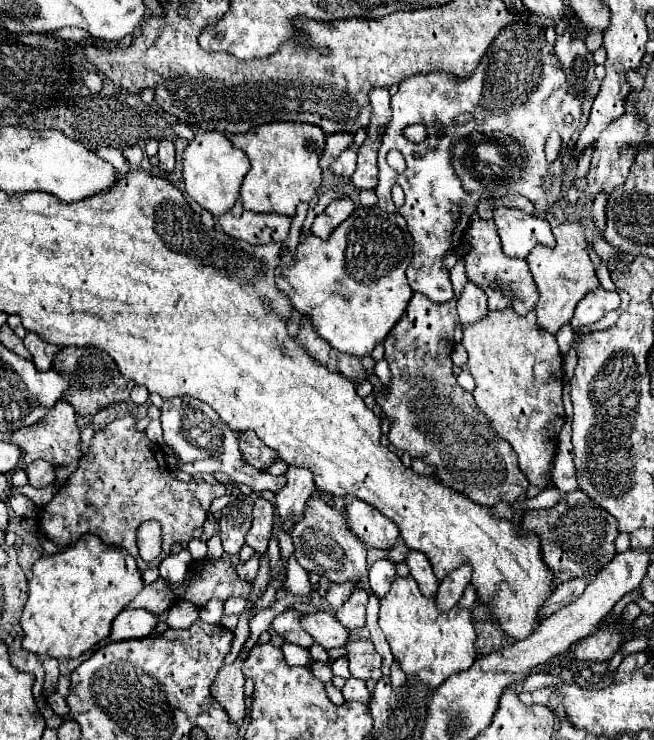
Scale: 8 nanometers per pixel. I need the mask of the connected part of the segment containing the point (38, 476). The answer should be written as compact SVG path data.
M35 461L25 469L31 487L47 487L55 483L55 467L47 461Z

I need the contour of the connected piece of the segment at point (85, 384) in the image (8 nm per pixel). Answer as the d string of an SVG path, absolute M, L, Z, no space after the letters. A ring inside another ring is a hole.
M65 347L55 355L53 359L53 369L59 373L65 373L71 377L71 387L65 393L65 401L69 401L79 415L95 415L101 407L107 407L111 403L127 401L131 387L131 379L125 379L115 361L101 349L97 347Z

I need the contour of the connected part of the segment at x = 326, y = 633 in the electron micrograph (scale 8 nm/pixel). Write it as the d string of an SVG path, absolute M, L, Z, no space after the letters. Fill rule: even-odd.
M319 611L315 615L305 615L303 629L313 635L315 643L325 647L327 651L333 647L345 647L349 643L351 631L345 629L331 613Z

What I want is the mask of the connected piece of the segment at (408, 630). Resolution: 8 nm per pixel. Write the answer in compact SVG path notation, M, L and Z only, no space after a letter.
M395 577L389 593L381 599L379 627L385 633L395 659L407 675L417 675L429 689L439 687L453 673L467 671L475 661L475 631L471 611L459 609L441 611L435 597L421 595L415 579Z

